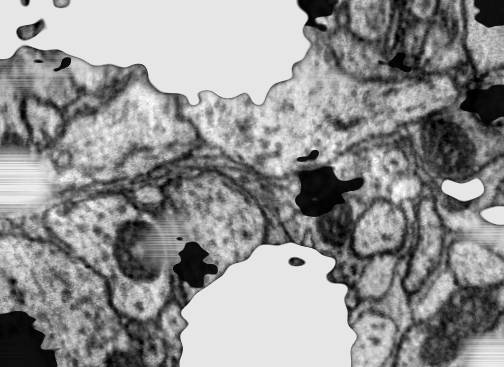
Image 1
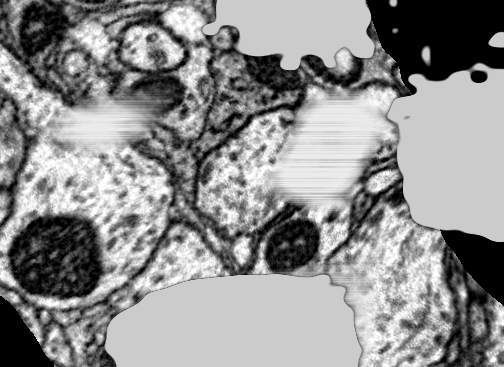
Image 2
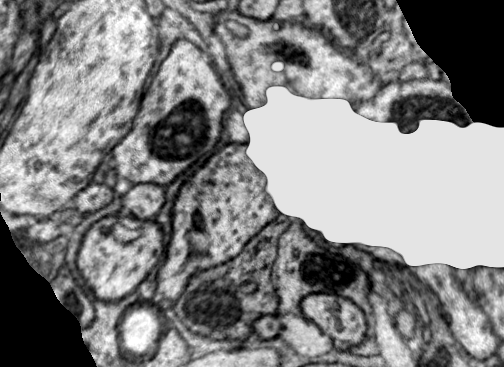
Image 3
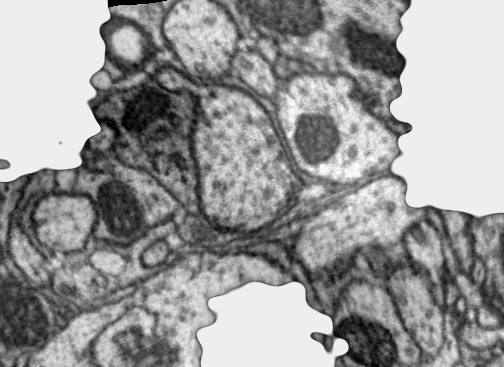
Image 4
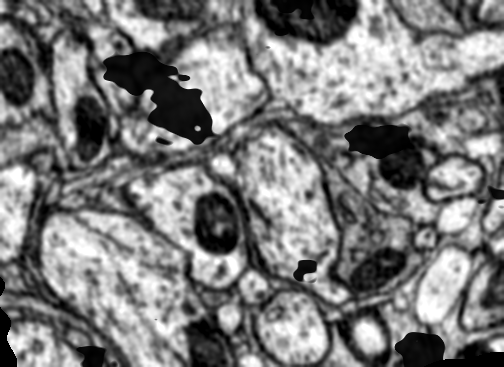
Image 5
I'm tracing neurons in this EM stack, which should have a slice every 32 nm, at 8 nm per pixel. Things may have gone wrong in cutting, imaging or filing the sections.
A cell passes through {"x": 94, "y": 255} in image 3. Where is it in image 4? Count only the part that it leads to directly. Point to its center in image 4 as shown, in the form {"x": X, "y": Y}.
{"x": 201, "y": 36}

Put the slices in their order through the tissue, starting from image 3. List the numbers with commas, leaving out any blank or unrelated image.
3, 2, 5, 1, 4

